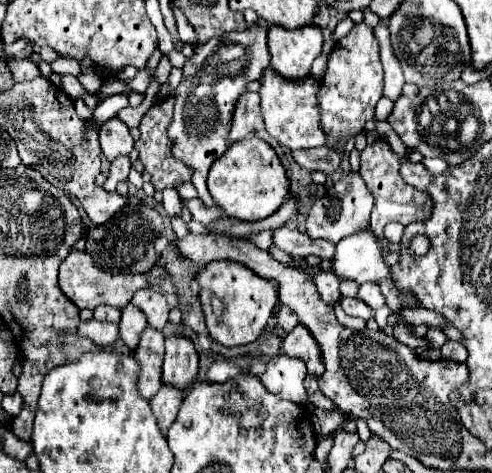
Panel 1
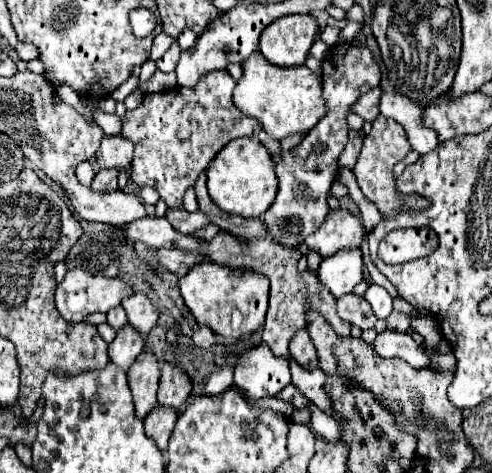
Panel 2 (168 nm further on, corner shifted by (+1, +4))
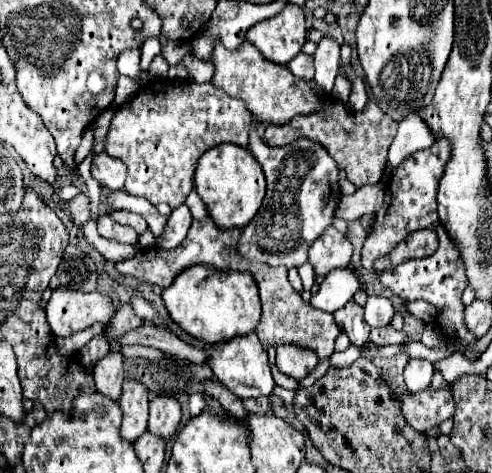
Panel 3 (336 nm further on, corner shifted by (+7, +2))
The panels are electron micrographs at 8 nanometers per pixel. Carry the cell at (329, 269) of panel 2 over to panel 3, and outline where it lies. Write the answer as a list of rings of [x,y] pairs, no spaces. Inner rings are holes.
[[[352,268],[330,270],[322,280],[320,290],[312,296],[310,304],[324,312],[336,312],[354,296],[358,288],[360,288],[360,282]]]

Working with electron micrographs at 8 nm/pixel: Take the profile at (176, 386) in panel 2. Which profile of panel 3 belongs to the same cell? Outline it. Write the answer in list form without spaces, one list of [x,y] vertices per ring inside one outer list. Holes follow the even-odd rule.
[[[156,396],[150,402],[150,420],[148,420],[148,430],[152,434],[158,434],[162,438],[170,438],[178,424],[180,424],[180,404],[172,396]]]

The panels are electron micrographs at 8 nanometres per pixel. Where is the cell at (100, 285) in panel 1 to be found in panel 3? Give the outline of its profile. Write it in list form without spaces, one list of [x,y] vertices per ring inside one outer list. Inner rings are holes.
[[[56,288],[46,304],[48,324],[54,336],[70,336],[86,330],[96,322],[108,324],[116,314],[110,296],[100,292],[78,292],[68,288]]]

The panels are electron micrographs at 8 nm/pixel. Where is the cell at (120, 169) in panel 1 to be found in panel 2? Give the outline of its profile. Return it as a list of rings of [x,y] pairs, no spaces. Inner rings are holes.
[[[100,170],[92,182],[92,192],[114,192],[118,190],[118,182],[116,182],[118,172],[110,172],[110,170]]]

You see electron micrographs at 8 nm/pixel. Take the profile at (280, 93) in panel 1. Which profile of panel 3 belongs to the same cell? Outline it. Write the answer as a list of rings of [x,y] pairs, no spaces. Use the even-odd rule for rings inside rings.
[[[244,42],[236,50],[226,50],[222,44],[216,44],[212,52],[212,64],[216,66],[212,82],[226,90],[232,98],[242,100],[256,122],[262,124],[274,124],[282,126],[284,122],[290,122],[294,116],[306,116],[314,114],[326,104],[326,90],[320,90],[314,80],[306,82],[302,78],[296,78],[286,66],[274,64],[266,60],[250,42]]]

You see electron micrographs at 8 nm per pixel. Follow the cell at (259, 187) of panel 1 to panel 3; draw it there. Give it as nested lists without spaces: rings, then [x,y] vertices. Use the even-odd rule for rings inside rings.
[[[220,144],[200,158],[194,174],[194,188],[206,204],[216,226],[244,228],[262,206],[266,196],[266,178],[248,148],[236,144]]]

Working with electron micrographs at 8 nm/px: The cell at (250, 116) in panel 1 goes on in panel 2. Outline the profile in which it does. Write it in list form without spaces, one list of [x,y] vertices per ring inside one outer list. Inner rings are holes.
[[[214,70],[208,72],[194,88],[184,88],[184,86],[174,86],[162,92],[146,94],[144,100],[140,102],[138,108],[128,110],[126,116],[122,118],[122,130],[120,136],[130,140],[136,150],[134,150],[134,160],[132,160],[132,182],[136,186],[152,186],[160,198],[170,206],[170,208],[182,208],[184,192],[195,185],[199,174],[210,164],[210,160],[234,138],[244,138],[244,136],[254,136],[254,130],[258,126],[258,120],[242,116],[232,104],[232,90],[234,90],[236,80],[228,74],[228,70]]]

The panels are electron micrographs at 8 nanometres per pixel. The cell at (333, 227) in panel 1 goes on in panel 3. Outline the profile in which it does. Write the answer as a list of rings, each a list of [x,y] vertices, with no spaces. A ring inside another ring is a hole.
[[[334,226],[324,230],[316,242],[310,246],[310,264],[316,276],[328,274],[332,268],[348,266],[352,256],[352,242],[346,234],[338,232]]]

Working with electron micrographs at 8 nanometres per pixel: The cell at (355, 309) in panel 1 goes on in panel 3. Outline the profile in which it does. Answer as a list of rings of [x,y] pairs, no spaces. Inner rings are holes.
[[[350,300],[344,308],[334,312],[334,320],[340,326],[340,330],[344,334],[348,334],[350,342],[356,346],[362,346],[364,342],[368,342],[370,336],[370,326],[364,322],[364,310],[360,304],[356,304],[354,300]]]

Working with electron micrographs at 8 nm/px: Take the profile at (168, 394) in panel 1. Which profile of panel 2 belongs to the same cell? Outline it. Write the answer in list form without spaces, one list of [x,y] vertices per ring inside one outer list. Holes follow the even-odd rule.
[[[156,406],[154,412],[150,412],[150,416],[146,416],[146,420],[144,420],[146,436],[152,438],[162,452],[166,452],[166,448],[168,448],[168,440],[170,440],[170,434],[174,430],[176,418],[178,418],[178,414],[170,412],[170,408]]]

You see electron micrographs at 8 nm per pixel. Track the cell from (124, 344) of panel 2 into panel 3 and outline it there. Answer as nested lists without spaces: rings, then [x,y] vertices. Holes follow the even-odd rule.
[[[120,350],[108,352],[100,358],[94,366],[94,382],[96,390],[112,400],[120,396],[122,382],[124,382],[124,356]]]

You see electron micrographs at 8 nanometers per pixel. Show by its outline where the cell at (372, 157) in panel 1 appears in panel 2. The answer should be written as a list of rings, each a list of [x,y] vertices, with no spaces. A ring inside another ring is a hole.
[[[378,116],[372,122],[372,132],[364,136],[364,144],[362,144],[362,152],[358,156],[358,162],[354,166],[354,176],[358,180],[360,190],[364,192],[364,196],[368,200],[372,200],[382,216],[390,216],[390,212],[396,212],[396,208],[406,206],[406,208],[426,208],[426,200],[422,200],[420,196],[398,196],[396,188],[394,188],[394,176],[392,176],[392,168],[396,162],[404,160],[408,154],[410,146],[406,144],[406,136],[402,132],[402,128],[398,128],[396,120]]]

